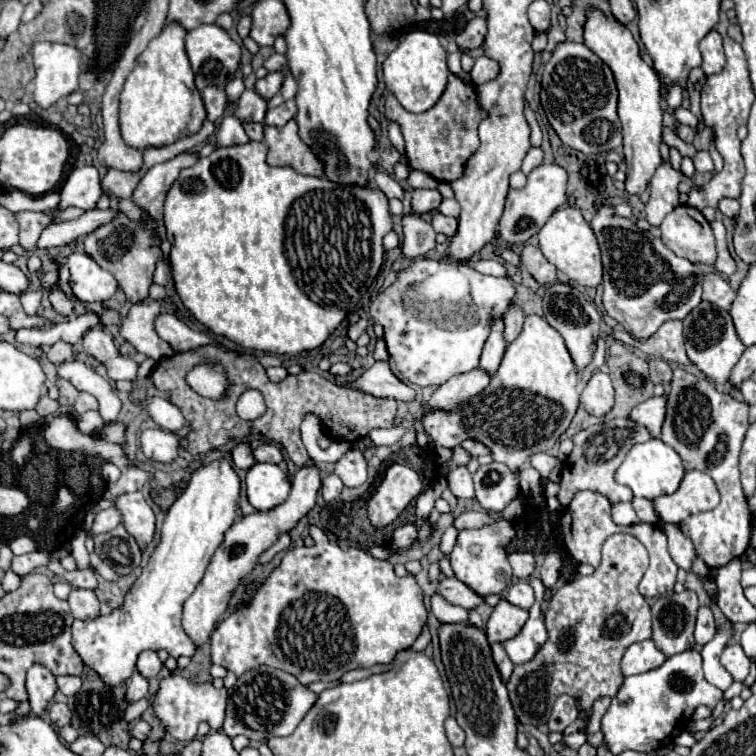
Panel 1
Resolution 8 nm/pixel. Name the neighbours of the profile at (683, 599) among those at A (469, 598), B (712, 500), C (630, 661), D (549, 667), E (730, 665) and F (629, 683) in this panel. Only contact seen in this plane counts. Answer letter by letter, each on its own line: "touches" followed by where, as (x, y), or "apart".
A: apart
B: apart
C: touches (657, 647)
D: touches (651, 620)
E: apart
F: touches (680, 652)

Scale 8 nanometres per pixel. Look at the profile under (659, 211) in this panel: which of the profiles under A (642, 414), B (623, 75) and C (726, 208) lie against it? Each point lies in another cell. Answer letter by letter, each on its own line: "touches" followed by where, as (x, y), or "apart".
A: apart
B: touches (653, 174)
C: apart

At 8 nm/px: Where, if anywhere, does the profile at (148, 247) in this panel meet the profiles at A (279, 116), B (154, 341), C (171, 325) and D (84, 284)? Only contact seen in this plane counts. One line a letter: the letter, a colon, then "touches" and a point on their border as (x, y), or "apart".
A: apart
B: touches (141, 302)
C: apart
D: touches (102, 267)

